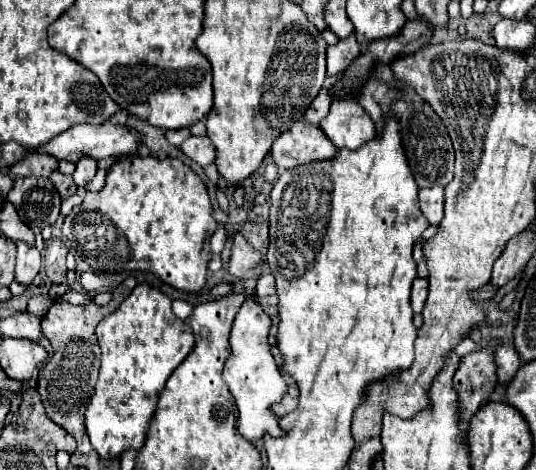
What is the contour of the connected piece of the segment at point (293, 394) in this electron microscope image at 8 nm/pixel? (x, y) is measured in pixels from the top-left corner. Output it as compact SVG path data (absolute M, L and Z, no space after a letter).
M291 384L289 390L287 390L287 394L283 396L283 400L279 404L275 404L271 410L273 410L275 416L281 418L281 416L293 412L297 408L297 404L299 404L299 388L295 384Z

